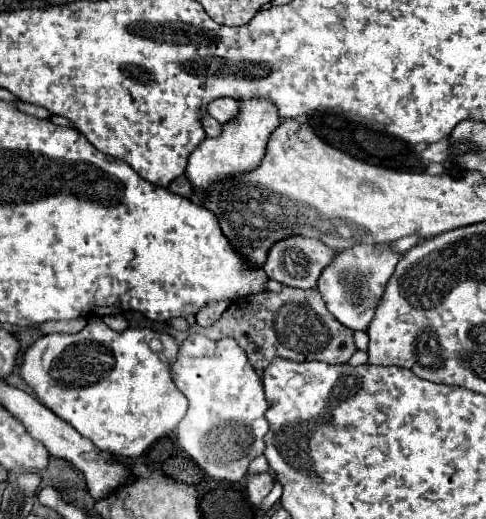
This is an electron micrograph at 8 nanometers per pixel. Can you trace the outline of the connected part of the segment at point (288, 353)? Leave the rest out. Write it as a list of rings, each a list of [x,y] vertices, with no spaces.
[[[285,288],[281,292],[251,294],[239,302],[239,308],[237,302],[231,302],[221,320],[215,322],[211,328],[199,328],[197,324],[187,324],[184,318],[170,319],[168,325],[176,330],[203,334],[211,340],[233,336],[237,344],[247,352],[247,358],[257,372],[263,372],[275,358],[295,362],[321,360],[327,364],[345,364],[357,350],[353,342],[353,330],[345,328],[341,322],[337,322],[337,318],[333,318],[333,314],[329,314],[317,288],[313,290]]]

